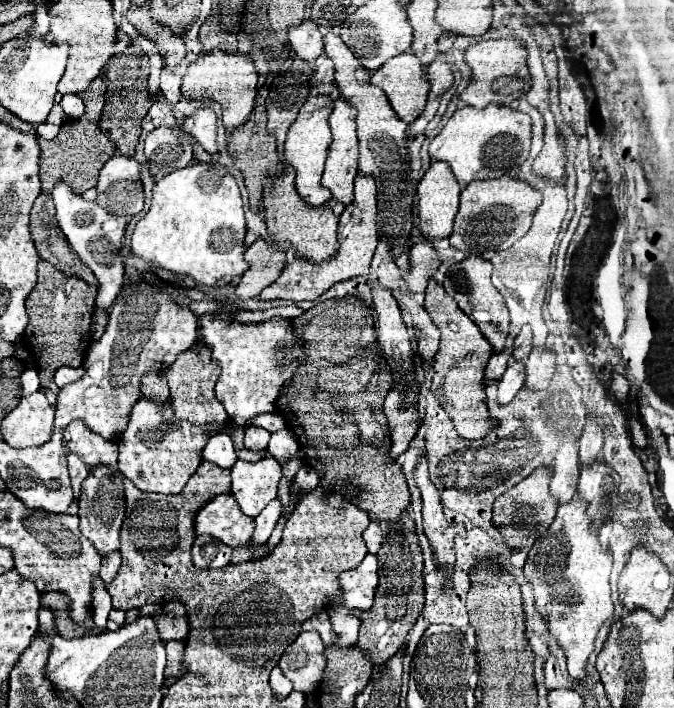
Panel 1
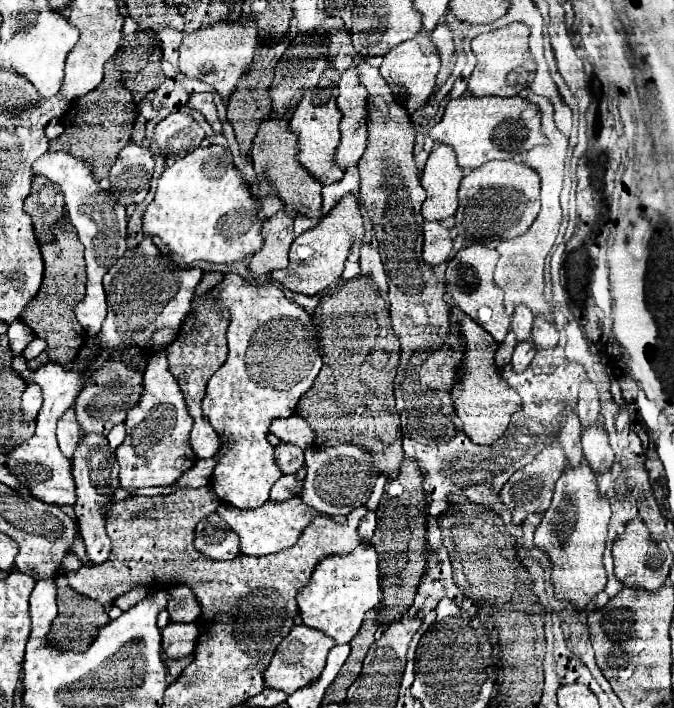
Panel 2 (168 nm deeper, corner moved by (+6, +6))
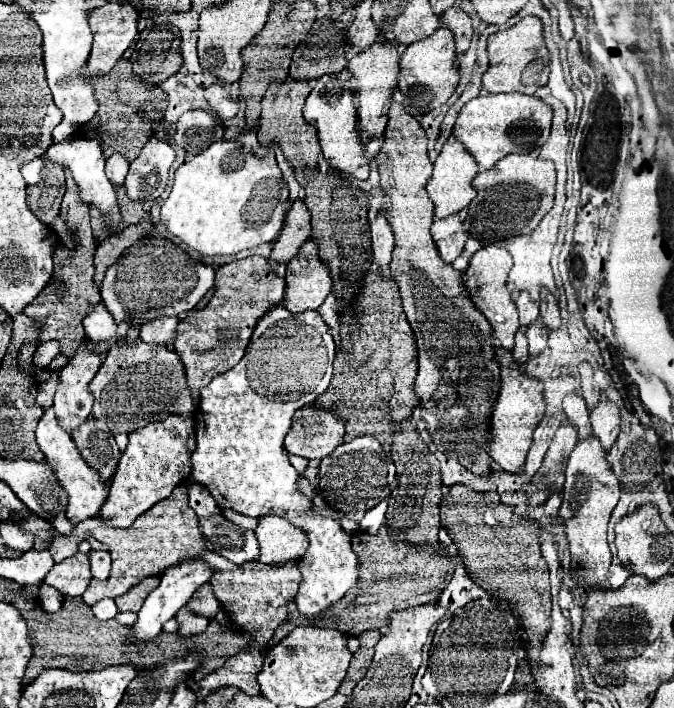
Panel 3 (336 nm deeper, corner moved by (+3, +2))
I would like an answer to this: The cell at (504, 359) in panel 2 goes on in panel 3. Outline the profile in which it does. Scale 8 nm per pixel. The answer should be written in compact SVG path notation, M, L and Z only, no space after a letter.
M518 330L518 334L516 334L516 344L514 344L512 354L514 354L514 360L518 360L518 364L524 364L524 362L530 358L530 354L528 354L526 330Z

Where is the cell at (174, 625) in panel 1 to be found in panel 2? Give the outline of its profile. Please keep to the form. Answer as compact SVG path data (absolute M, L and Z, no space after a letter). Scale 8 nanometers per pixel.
M175 586L169 590L167 612L171 622L195 622L199 618L199 604L187 586Z

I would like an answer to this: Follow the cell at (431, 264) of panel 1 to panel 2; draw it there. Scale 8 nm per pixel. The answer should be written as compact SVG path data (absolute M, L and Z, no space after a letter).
M425 222L423 234L425 234L425 242L423 242L425 264L437 266L437 264L445 262L451 252L451 246L453 246L449 230L443 228L441 222Z

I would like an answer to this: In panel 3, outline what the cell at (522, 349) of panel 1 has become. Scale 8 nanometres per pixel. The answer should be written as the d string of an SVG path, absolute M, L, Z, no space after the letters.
M518 292L516 306L518 306L518 312L520 312L520 324L522 324L522 328L526 328L526 324L538 320L538 304L530 298L528 292Z

